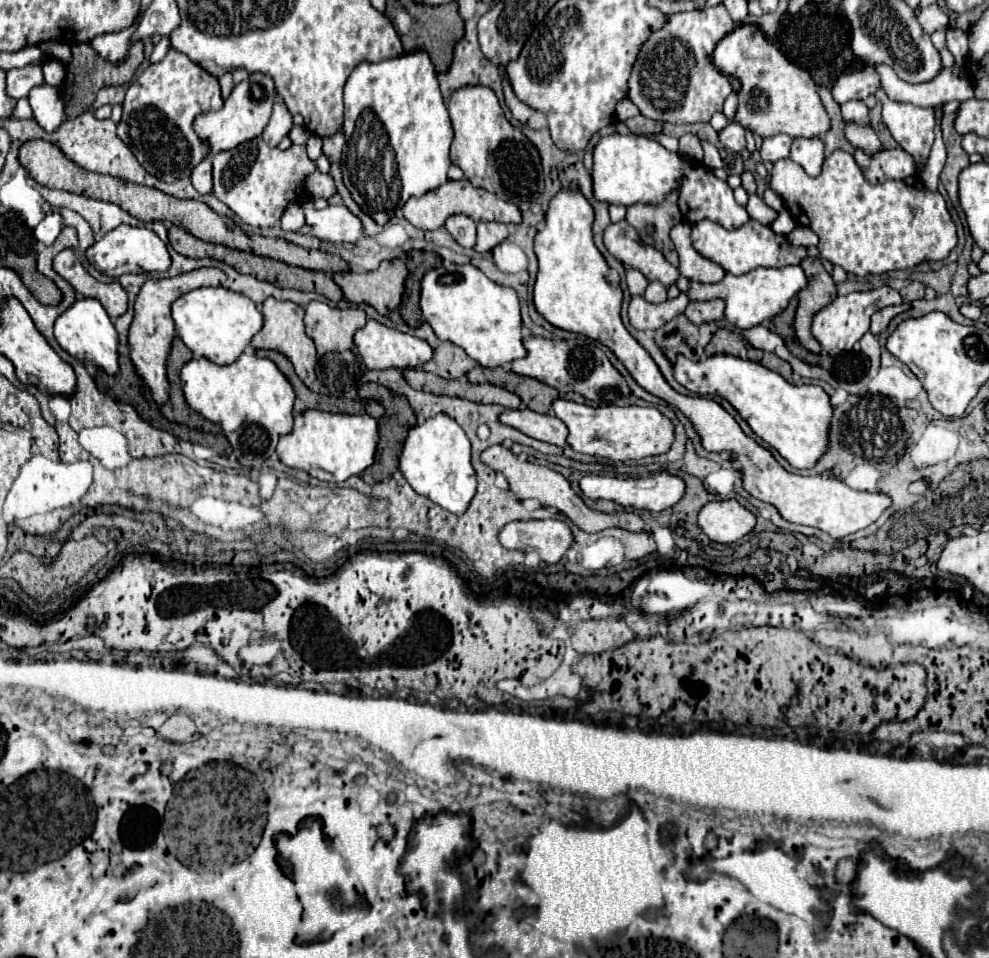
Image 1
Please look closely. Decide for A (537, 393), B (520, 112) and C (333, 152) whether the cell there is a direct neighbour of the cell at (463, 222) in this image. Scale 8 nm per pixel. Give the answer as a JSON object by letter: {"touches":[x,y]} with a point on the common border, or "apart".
{"A":"apart","B":"apart","C":"apart"}

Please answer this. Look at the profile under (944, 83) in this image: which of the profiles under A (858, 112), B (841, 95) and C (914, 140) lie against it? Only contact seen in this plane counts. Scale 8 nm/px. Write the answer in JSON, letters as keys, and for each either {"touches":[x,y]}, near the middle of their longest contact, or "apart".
{"A":"apart","B":{"touches":[878,76]},"C":{"touches":[903,101]}}

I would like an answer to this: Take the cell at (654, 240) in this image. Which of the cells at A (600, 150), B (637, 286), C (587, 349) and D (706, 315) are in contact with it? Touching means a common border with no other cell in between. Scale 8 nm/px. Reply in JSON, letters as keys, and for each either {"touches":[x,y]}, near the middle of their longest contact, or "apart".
{"A":{"touches":[662,202]},"B":"apart","C":"apart","D":"apart"}

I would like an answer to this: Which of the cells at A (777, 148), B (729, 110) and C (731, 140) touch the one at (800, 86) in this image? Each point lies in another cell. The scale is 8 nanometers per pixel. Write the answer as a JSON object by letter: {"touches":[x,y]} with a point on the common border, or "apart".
{"A":{"touches":[778,133]},"B":{"touches":[737,106]},"C":{"touches":[741,124]}}

